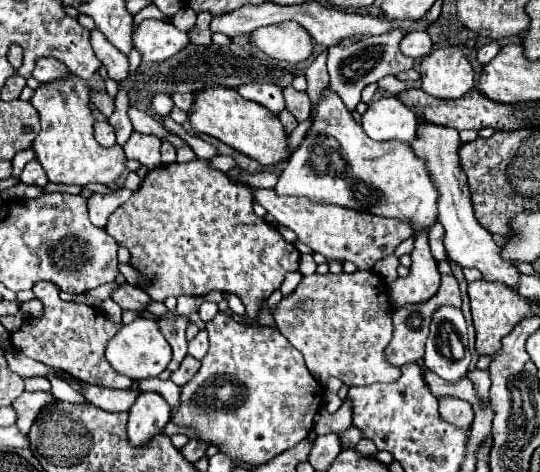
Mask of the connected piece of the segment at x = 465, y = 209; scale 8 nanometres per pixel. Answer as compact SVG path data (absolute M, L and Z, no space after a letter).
M419 122L417 138L411 142L411 148L413 148L415 156L425 160L427 172L429 172L435 188L439 190L439 198L437 198L439 218L437 220L445 228L445 240L443 240L445 242L445 250L447 250L449 258L455 260L459 266L477 268L483 274L483 280L501 282L501 284L509 286L511 290L517 290L521 272L513 264L503 260L501 246L497 246L493 242L493 236L487 230L483 230L483 226L479 226L479 222L473 216L471 192L469 192L467 176L463 174L463 170L459 166L459 156L457 156L459 144L461 144L461 140L459 140L459 132L457 130L441 128L441 126L427 124L427 122Z

